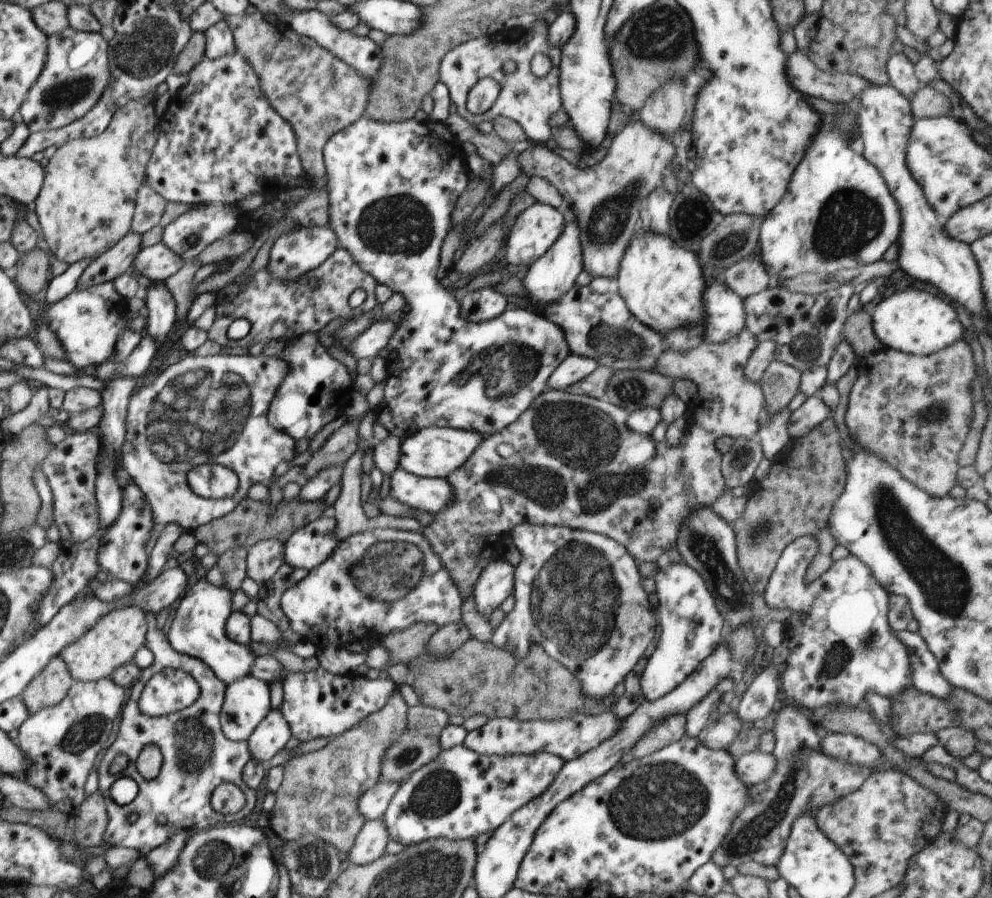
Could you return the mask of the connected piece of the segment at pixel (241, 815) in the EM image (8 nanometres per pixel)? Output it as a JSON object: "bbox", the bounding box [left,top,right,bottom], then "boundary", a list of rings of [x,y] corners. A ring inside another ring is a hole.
{"bbox":[98,614,258,854],"boundary":[[[146,614],[148,621],[148,632],[145,646],[154,655],[153,663],[141,671],[141,676],[133,684],[130,700],[122,715],[121,732],[118,733],[117,741],[110,746],[110,750],[103,755],[102,762],[98,767],[98,786],[104,794],[104,804],[107,808],[107,827],[104,833],[105,841],[110,847],[135,848],[142,854],[163,845],[168,839],[171,831],[183,828],[186,830],[194,828],[201,831],[218,824],[244,822],[253,812],[258,797],[257,791],[250,788],[242,778],[243,768],[252,758],[247,741],[231,741],[224,736],[221,729],[219,714],[224,702],[227,684],[220,680],[210,667],[196,657],[176,652],[163,628],[156,628],[156,615]],[[172,667],[187,672],[196,680],[200,687],[200,696],[189,707],[176,711],[176,714],[158,716],[154,718],[145,715],[139,707],[139,698],[144,690],[145,684],[161,670]],[[174,738],[174,746],[172,746]],[[156,744],[160,748],[164,762],[162,770],[154,779],[144,779],[136,769],[138,754],[144,746]],[[172,754],[176,754],[176,760],[172,760]],[[126,756],[128,765],[124,770],[112,774],[110,766],[114,758]],[[128,777],[134,779],[138,785],[138,796],[130,804],[116,804],[109,795],[110,785],[119,778]],[[220,783],[234,783],[245,794],[245,803],[242,810],[237,813],[223,815],[213,809],[210,804],[214,789]],[[136,812],[139,818],[134,824],[128,822],[128,816]],[[160,814],[167,815],[167,824],[161,826],[156,823],[156,817]]]}

